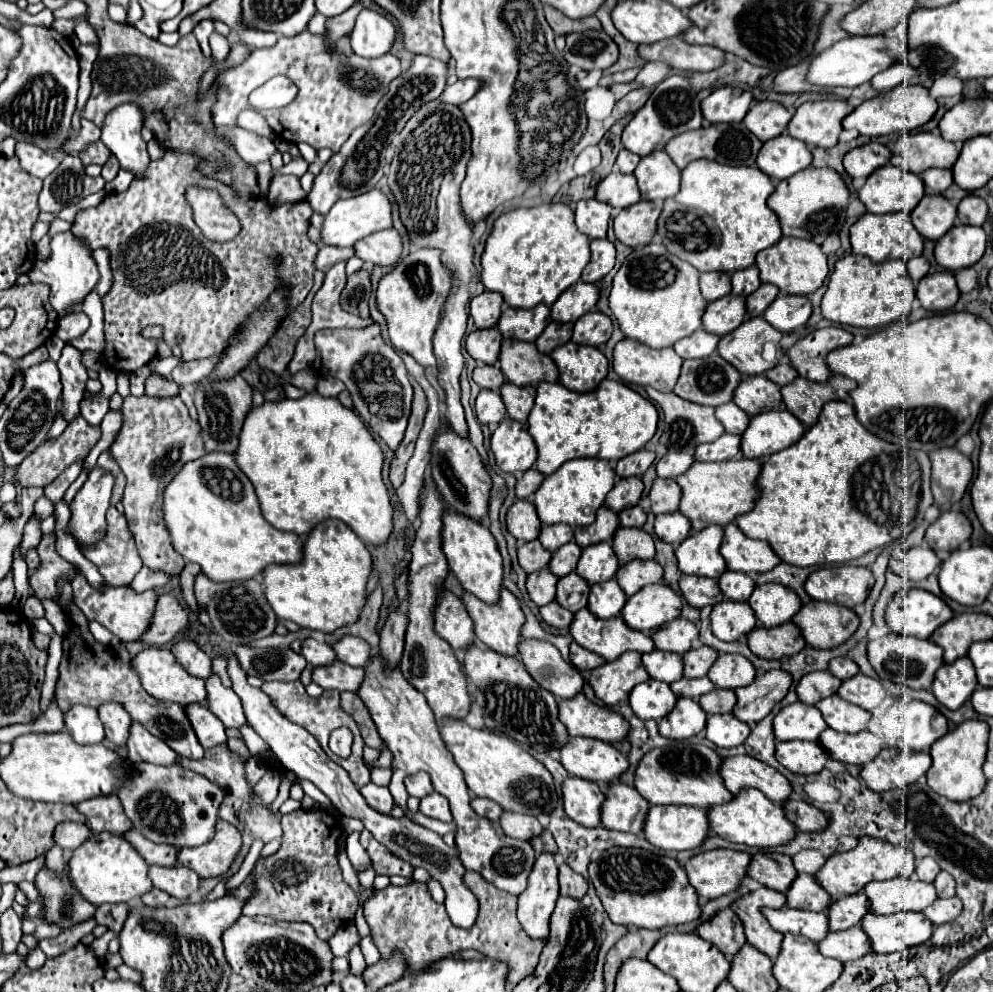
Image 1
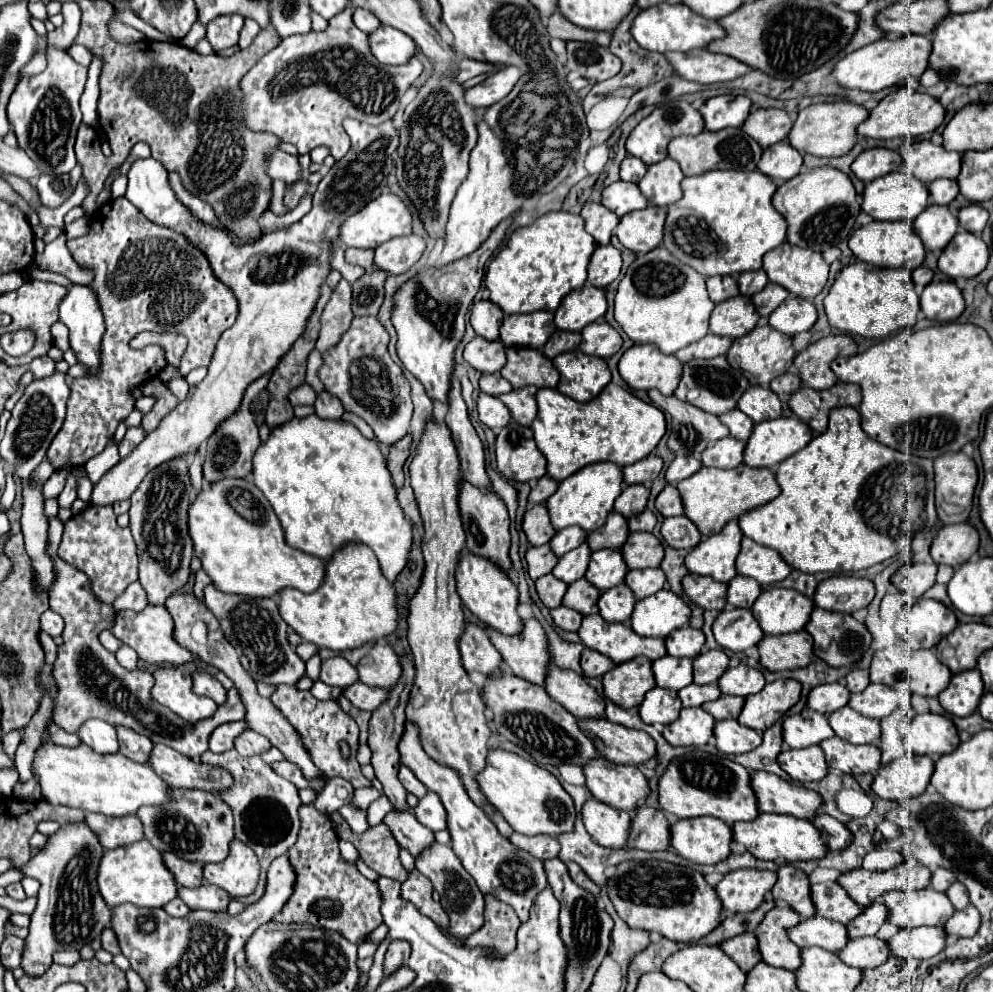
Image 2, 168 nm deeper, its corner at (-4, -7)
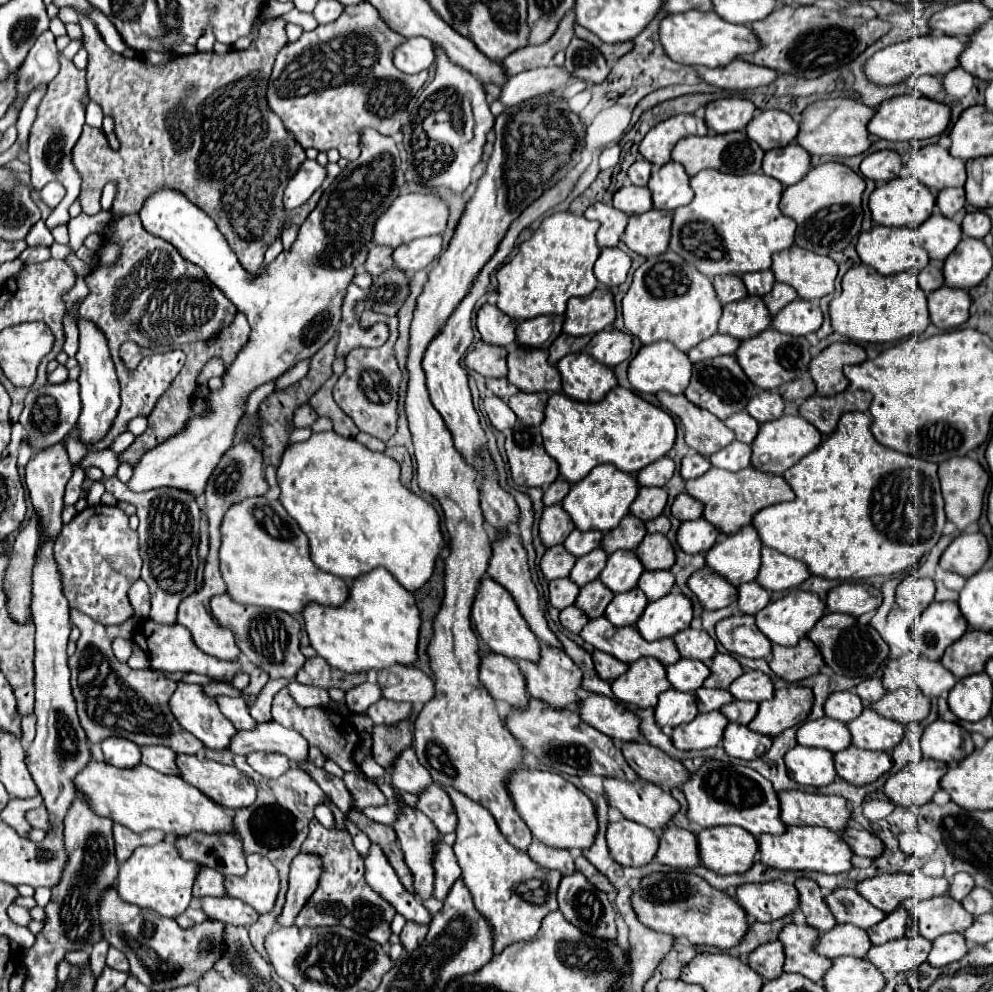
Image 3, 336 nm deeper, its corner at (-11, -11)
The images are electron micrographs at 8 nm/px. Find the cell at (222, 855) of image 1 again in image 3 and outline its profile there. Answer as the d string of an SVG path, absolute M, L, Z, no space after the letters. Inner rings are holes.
M246 855L248 871L242 877L224 877L224 887L230 897L242 899L258 913L268 913L274 907L280 879L276 867L262 855Z

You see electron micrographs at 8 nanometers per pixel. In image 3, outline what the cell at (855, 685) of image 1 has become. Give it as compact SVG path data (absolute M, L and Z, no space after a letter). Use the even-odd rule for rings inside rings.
M898 689L886 691L880 701L868 707L886 719L906 725L912 721L920 723L922 719L926 719L930 711L930 699L924 697L918 689Z

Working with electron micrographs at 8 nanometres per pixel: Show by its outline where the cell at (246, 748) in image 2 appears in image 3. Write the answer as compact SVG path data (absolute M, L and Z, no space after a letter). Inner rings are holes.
M250 753L246 755L250 767L260 773L262 777L274 779L280 777L282 773L286 773L290 769L290 761L286 761L286 757L282 757L282 753Z

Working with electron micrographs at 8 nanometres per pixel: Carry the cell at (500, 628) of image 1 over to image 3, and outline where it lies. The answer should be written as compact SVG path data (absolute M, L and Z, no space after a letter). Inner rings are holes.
M542 645L542 657L538 665L532 665L530 661L516 661L516 663L526 677L526 685L532 697L542 699L556 709L572 709L572 711L576 709L576 703L578 703L576 689L580 687L582 671L574 665L574 661L566 655L566 651L554 649L552 645Z

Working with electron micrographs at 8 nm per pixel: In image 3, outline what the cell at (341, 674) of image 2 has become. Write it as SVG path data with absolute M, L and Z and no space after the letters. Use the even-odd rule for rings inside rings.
M366 681L366 683L356 685L354 689L350 689L350 693L346 693L346 705L352 713L362 713L372 703L376 703L380 697L382 697L380 687L372 681Z

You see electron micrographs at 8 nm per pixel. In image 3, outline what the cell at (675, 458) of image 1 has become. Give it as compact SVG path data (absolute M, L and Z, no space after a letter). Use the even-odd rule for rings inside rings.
M700 453L686 455L686 457L682 459L680 475L682 475L684 481L688 481L688 479L696 479L696 477L704 475L710 467L712 467L712 465L710 465L710 461L708 461L704 455L700 455Z

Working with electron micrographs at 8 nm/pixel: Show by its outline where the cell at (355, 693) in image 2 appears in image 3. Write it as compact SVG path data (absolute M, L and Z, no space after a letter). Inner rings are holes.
M384 699L370 705L366 715L376 723L376 725L396 725L402 719L408 719L412 715L412 705L408 703L396 703L390 699Z

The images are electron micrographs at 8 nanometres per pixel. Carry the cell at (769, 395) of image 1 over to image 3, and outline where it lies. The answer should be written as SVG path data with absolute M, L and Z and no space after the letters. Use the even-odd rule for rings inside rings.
M760 391L756 393L750 403L746 405L746 411L760 423L774 421L784 415L784 399L778 393L772 391Z

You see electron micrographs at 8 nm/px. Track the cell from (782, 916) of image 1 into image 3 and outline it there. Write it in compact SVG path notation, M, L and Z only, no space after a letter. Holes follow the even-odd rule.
M836 925L834 929L820 933L818 941L814 943L814 951L818 951L828 959L834 959L840 955L864 957L870 947L872 945L866 931L858 929L856 925Z

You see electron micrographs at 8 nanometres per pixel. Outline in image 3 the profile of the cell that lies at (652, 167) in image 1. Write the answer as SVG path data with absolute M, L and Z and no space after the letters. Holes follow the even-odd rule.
M666 163L658 171L652 173L648 189L652 193L652 201L656 209L678 209L682 205L688 205L694 197L688 175L680 163Z

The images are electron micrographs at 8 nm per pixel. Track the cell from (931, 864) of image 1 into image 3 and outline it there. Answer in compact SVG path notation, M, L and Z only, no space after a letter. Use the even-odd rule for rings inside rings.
M956 873L956 875L952 877L952 881L950 881L948 895L950 895L952 899L956 899L956 901L962 901L962 899L972 891L972 887L974 887L974 881L972 881L970 875L966 875L966 873Z

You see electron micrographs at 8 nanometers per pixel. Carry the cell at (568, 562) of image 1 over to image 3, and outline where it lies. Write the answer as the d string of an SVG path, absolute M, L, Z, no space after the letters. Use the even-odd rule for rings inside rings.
M594 549L594 551L590 551L586 557L580 557L580 559L576 561L576 565L574 565L574 569L570 571L568 579L574 581L578 587L594 581L594 579L600 575L600 571L604 569L606 557L608 557L608 555L604 553L604 549Z

